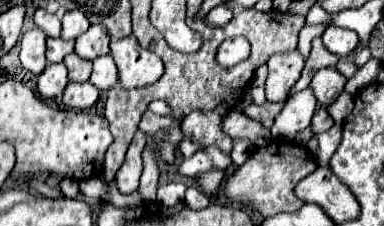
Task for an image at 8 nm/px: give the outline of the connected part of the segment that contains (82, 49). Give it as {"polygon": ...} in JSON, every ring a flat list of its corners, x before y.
{"polygon":[[91,26,75,40,75,54,85,60,95,60,109,54,109,32,105,26]]}

